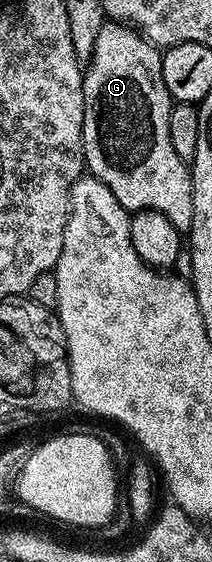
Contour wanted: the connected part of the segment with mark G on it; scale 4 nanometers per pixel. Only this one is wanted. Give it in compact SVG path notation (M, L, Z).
M109 20L94 43L94 55L83 70L84 75L84 163L87 172L114 191L114 199L129 211L162 211L182 235L187 234L194 219L194 195L189 162L183 161L170 143L172 96L162 79L162 53L137 29Z

